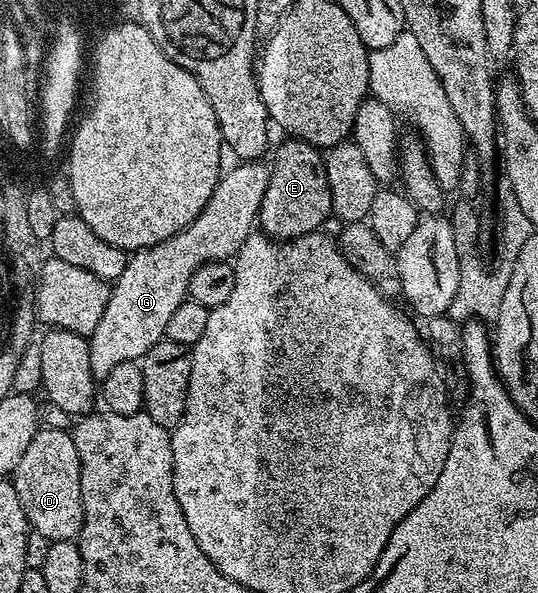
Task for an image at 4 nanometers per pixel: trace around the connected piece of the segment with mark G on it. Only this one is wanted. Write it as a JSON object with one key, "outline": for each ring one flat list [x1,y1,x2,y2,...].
{"outline":[[253,160,240,162,233,170,225,169,216,179,216,187,210,200,199,216,185,230,162,240,145,250,135,251,129,257,126,268,122,268,122,276,111,283,110,300,106,304,106,312,102,312,102,320,98,320,98,328,88,338,90,348,90,372,97,380,110,376,110,371,117,364,134,362,144,357,144,353,164,338,166,324,170,316,188,298,188,281,196,269,213,260,228,260,236,255,242,244,254,233,260,217,262,196,266,196,269,167,263,161]]}

